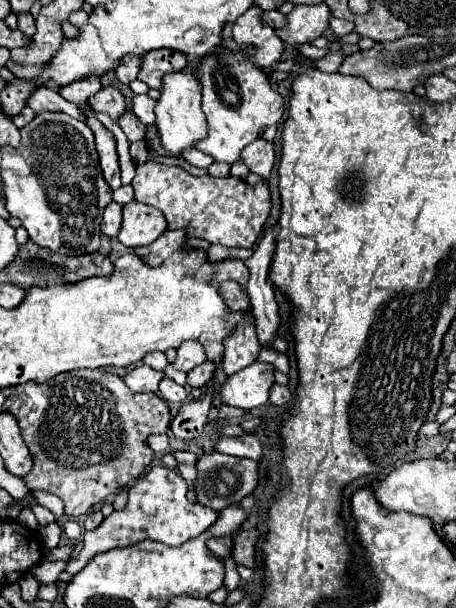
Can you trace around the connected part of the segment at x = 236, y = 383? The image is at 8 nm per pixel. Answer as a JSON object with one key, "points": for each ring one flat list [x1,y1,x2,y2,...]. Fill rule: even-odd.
{"points":[[252,363,246,369,226,377,218,387,222,405,254,409,268,401,268,391,274,383,274,367,270,363]]}

